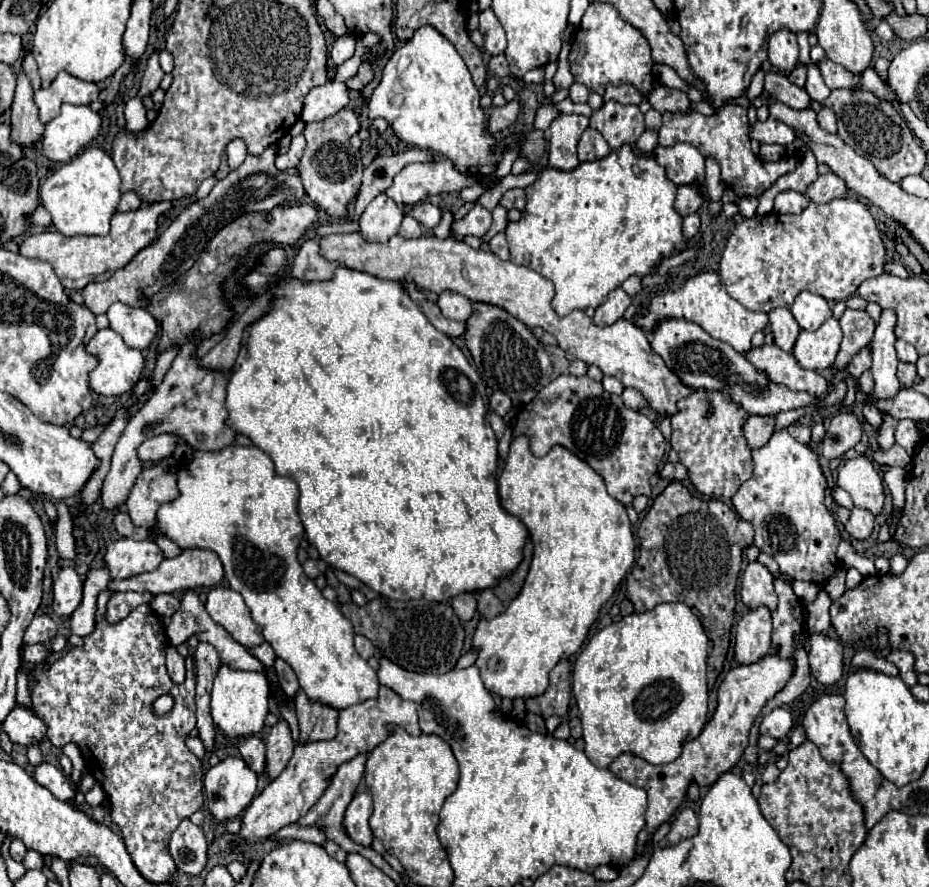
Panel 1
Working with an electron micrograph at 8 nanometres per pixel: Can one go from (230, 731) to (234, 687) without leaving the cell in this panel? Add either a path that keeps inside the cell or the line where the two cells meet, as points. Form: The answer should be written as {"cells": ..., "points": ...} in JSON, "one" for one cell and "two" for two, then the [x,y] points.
{"cells":"one","points":[[232,709]]}

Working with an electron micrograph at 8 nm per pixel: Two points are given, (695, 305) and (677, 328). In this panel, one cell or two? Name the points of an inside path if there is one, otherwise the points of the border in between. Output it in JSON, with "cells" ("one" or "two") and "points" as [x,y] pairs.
{"cells":"two","points":[[648,333],[652,332],[652,329],[654,329],[659,320],[669,318],[687,319],[697,323],[708,335],[719,340]]}

